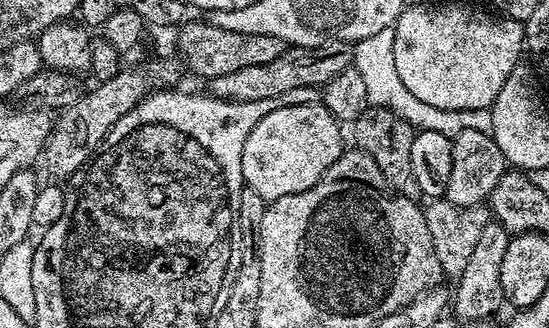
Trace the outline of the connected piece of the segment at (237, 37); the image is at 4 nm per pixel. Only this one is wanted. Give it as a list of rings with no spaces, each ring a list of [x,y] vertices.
[[[211,20],[184,22],[179,27],[176,46],[179,57],[184,57],[185,64],[205,80],[258,64],[270,64],[270,60],[278,60],[278,56],[282,56],[285,48],[286,44],[278,40],[278,36],[250,36],[250,32],[230,32],[226,28],[218,28]]]

